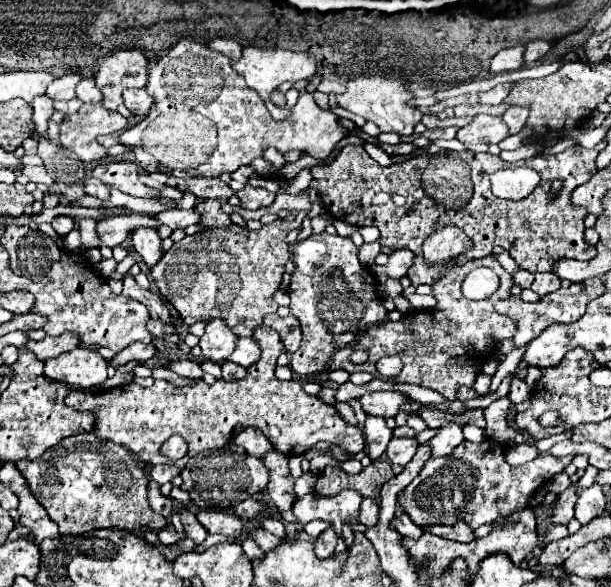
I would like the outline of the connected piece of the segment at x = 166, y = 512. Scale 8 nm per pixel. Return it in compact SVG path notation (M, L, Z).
M156 486L156 488L150 488L148 498L150 498L152 508L154 508L156 512L160 512L164 518L168 518L168 516L172 514L172 502L170 502L170 498L166 498L166 496L162 496L162 494L158 492L158 486Z

